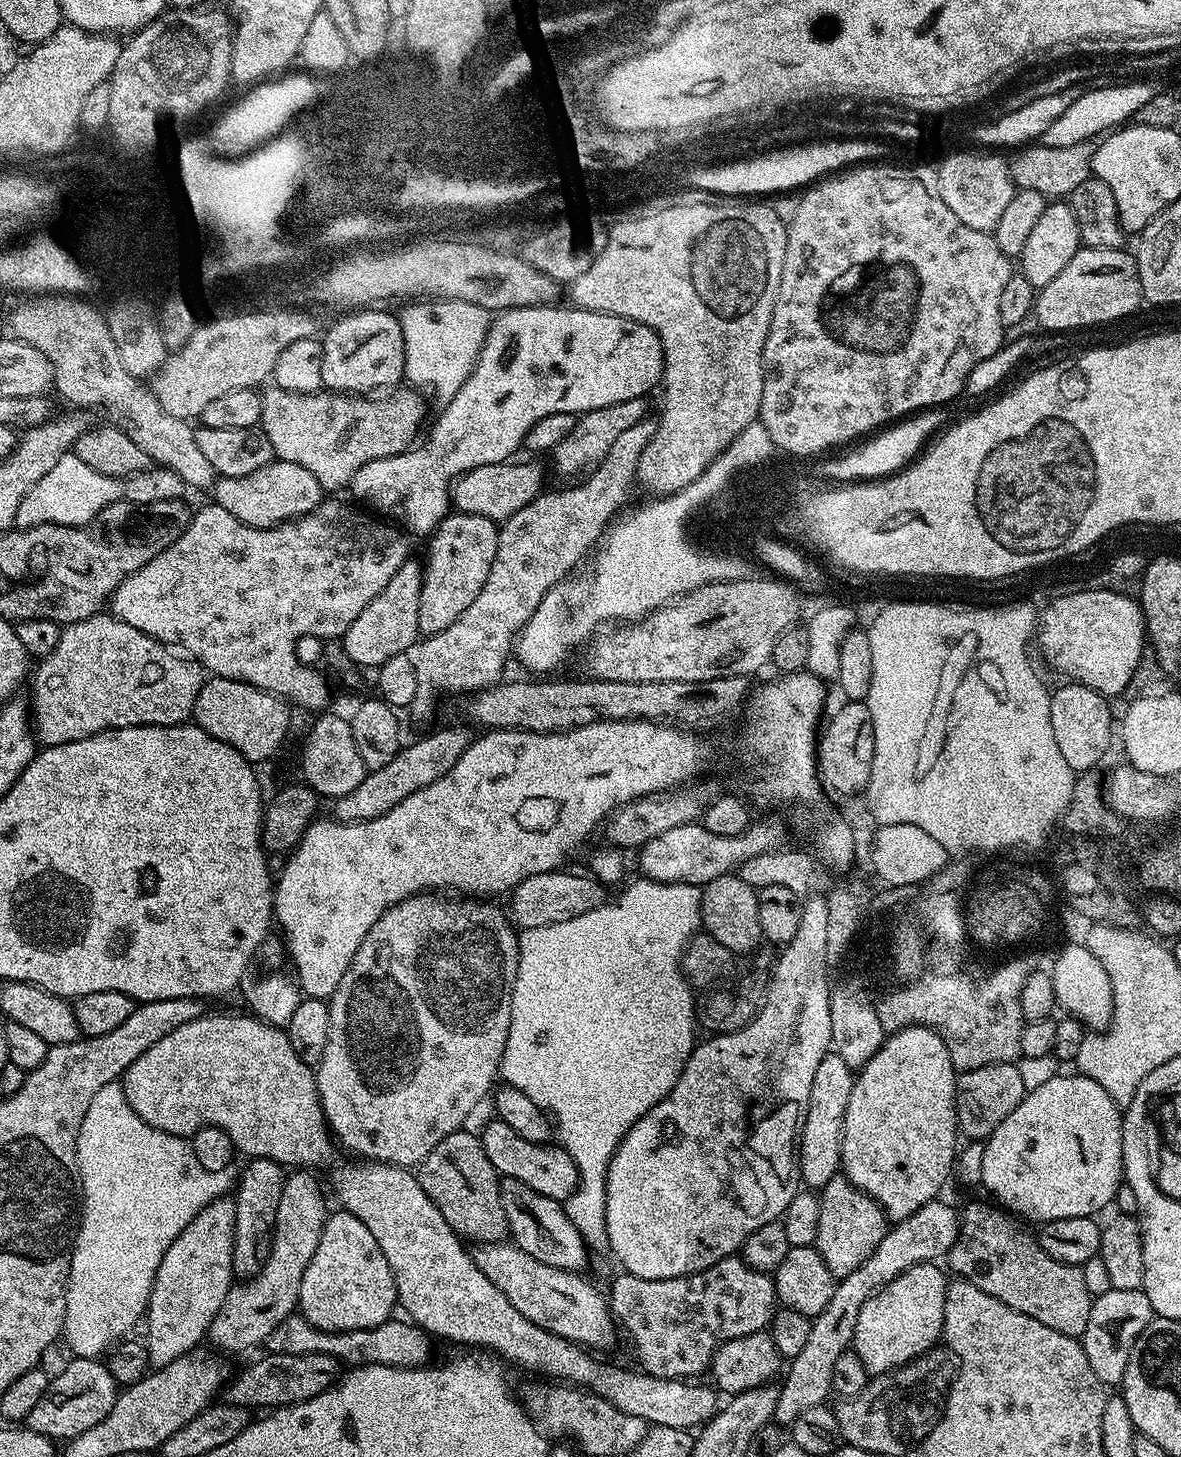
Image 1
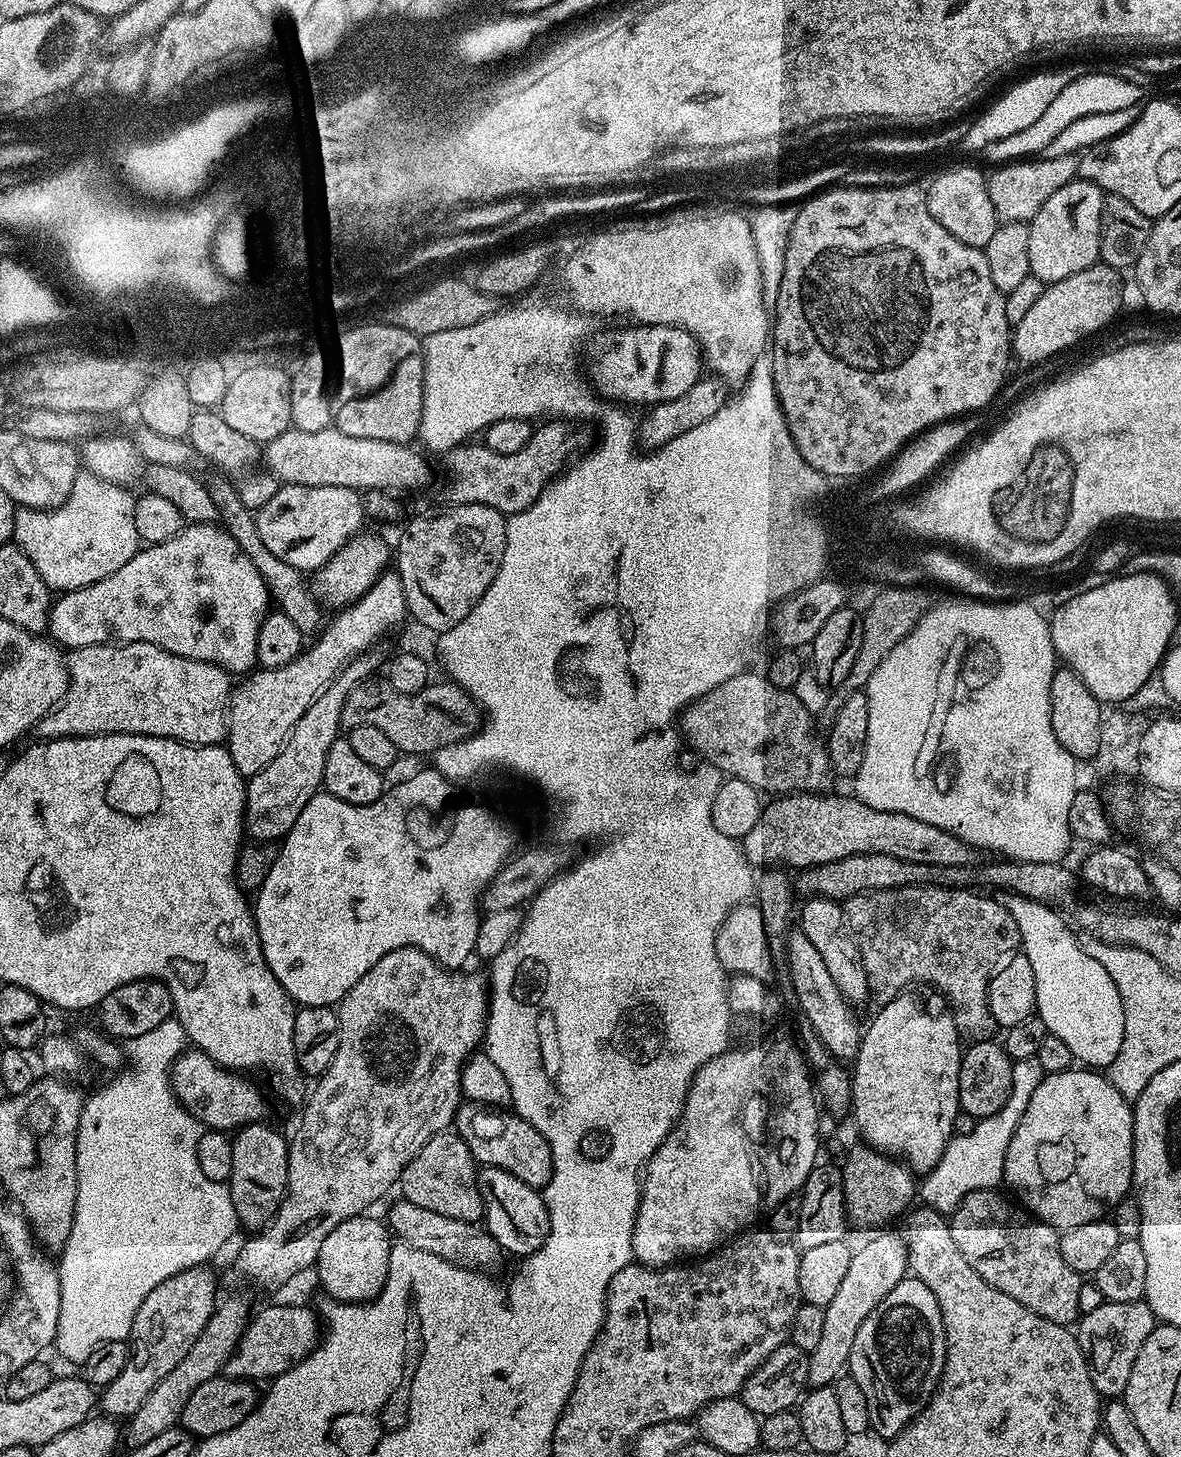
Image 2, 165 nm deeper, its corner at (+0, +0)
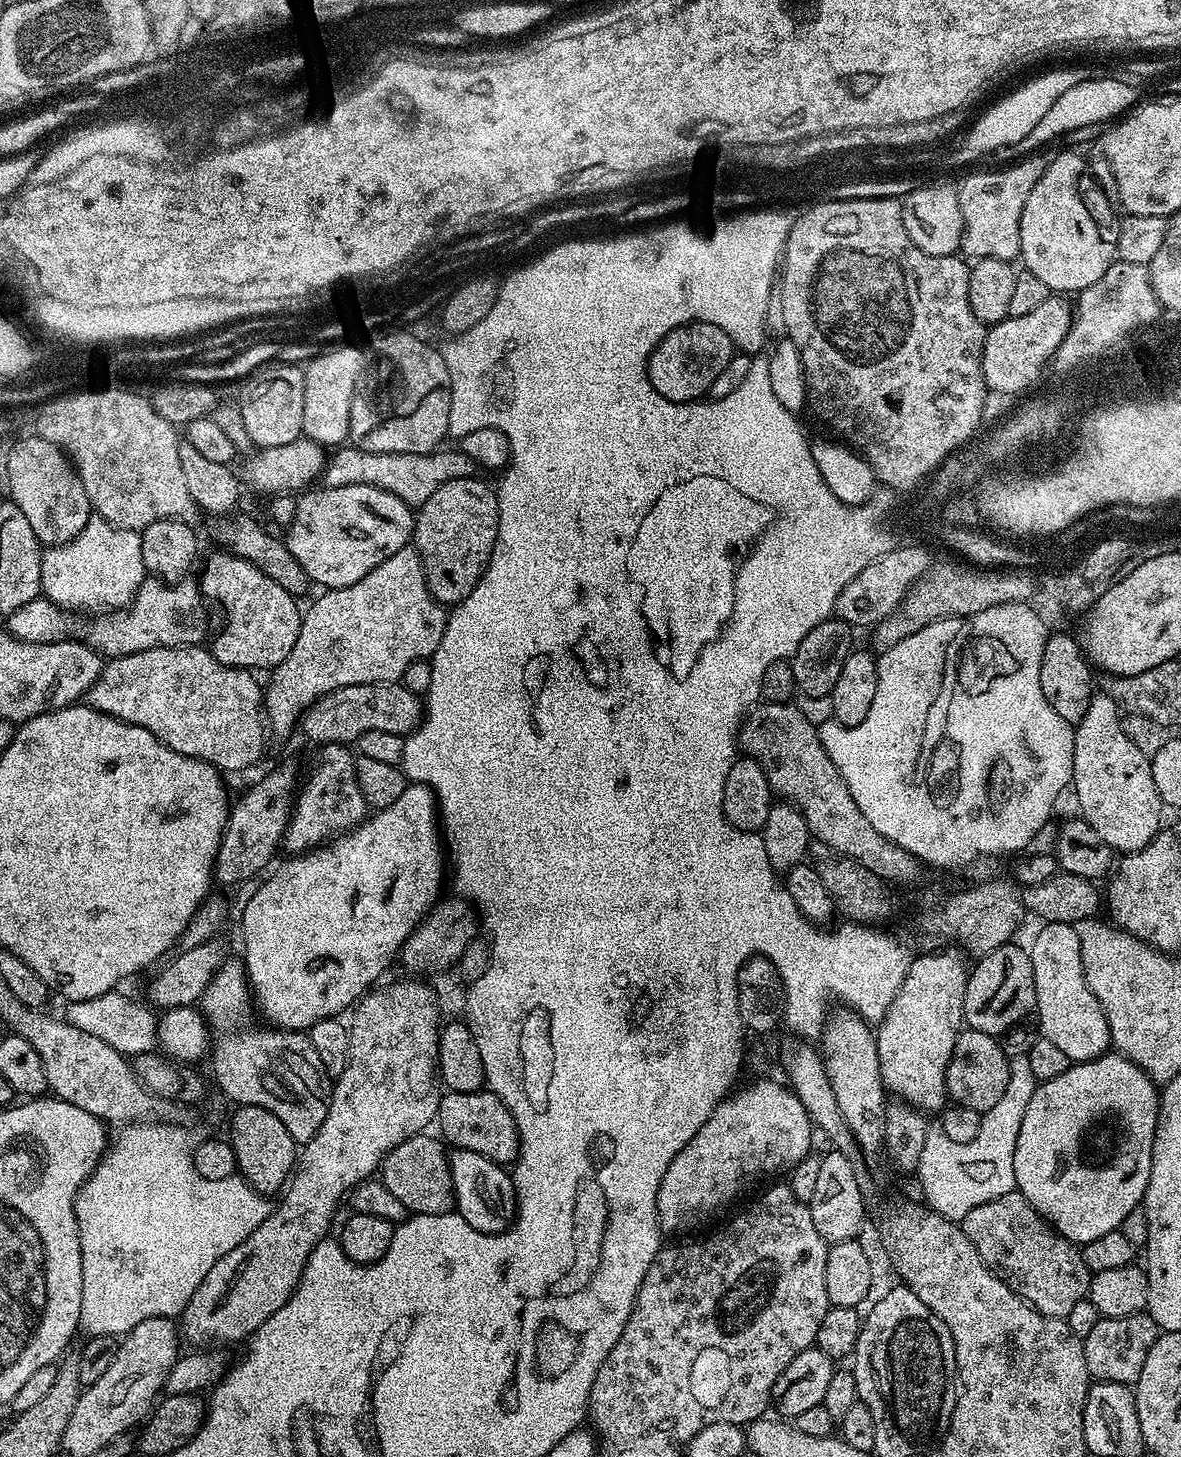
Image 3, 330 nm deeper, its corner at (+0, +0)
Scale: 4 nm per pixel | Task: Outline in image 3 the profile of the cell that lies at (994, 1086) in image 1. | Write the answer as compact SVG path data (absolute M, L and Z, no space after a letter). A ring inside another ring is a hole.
M973 1028L961 1031L954 1042L954 1054L946 1070L947 1099L952 1104L970 1106L970 1110L978 1110L981 1114L988 1112L1006 1090L1006 1082L1010 1079L1009 1059L997 1037L982 1034Z

